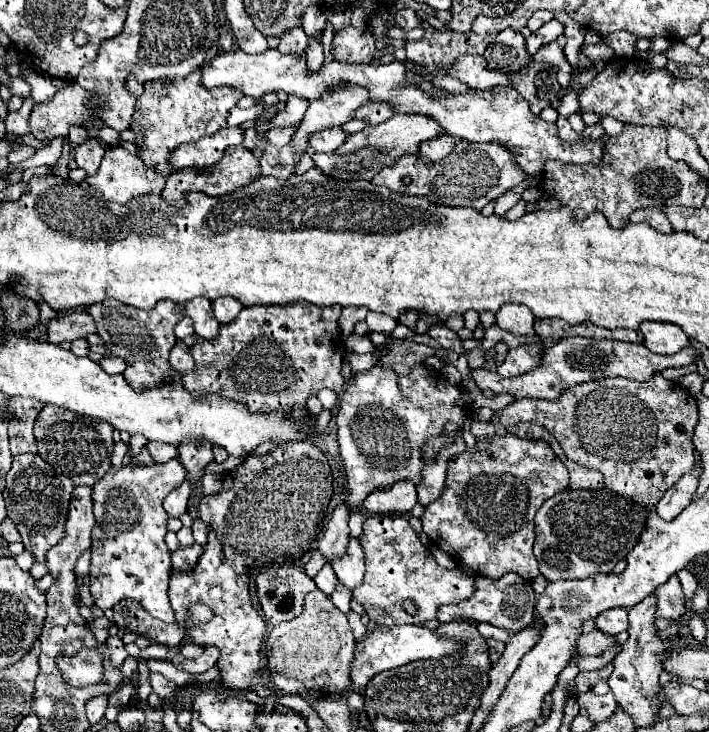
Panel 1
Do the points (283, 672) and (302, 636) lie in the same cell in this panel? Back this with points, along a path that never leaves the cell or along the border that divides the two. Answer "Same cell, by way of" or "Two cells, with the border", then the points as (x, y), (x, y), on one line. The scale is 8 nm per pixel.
Same cell, by way of (300, 654)

